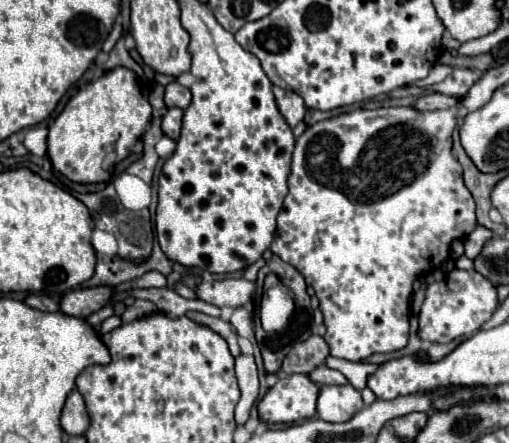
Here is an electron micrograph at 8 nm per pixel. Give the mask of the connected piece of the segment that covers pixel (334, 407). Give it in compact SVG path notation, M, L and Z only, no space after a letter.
M321 386L317 416L325 422L347 422L363 408L361 392L353 386Z

